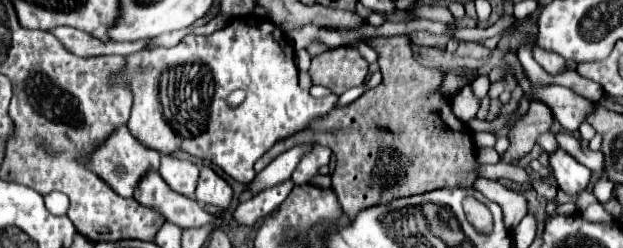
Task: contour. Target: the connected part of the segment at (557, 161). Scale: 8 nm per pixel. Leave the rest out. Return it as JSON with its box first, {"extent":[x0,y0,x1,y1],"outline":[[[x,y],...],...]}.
{"extent":[550,149,590,195],"outline":[[[562,149],[550,155],[550,169],[556,177],[558,187],[566,193],[566,195],[580,195],[582,191],[588,189],[590,185],[590,169],[586,169],[584,165],[580,165],[574,157],[570,157],[568,153],[564,153]]]}

